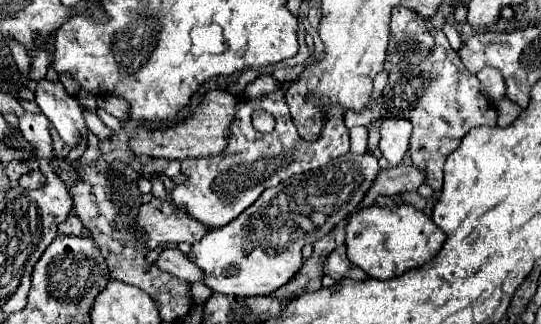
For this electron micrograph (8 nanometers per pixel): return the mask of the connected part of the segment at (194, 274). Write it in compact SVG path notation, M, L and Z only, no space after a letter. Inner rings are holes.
M164 249L156 259L156 267L188 283L200 281L200 269L194 263L188 263L186 255L178 249Z

